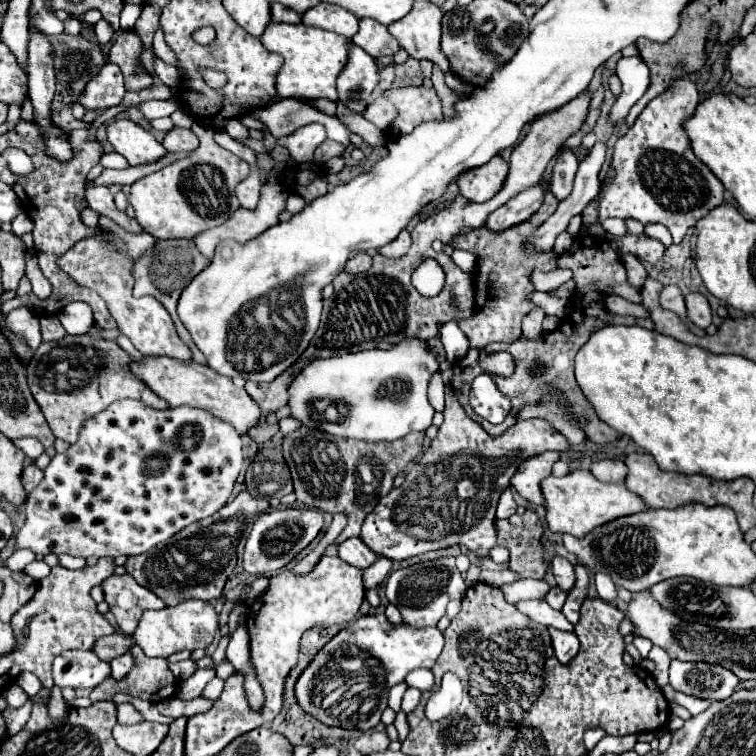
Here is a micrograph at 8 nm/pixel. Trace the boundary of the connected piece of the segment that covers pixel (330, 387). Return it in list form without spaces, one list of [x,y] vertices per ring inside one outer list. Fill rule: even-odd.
[[[407,339],[393,349],[371,349],[371,351],[359,351],[359,353],[347,353],[339,357],[329,359],[315,359],[311,361],[289,385],[289,409],[291,417],[297,419],[301,425],[309,429],[323,429],[329,435],[343,437],[343,439],[361,439],[361,441],[395,441],[405,437],[413,431],[425,431],[431,425],[435,409],[431,409],[431,403],[427,401],[427,381],[431,373],[439,369],[439,363],[435,357],[427,351],[427,343],[421,339]],[[317,399],[329,399],[333,403],[343,401],[347,407],[347,415],[343,421],[325,421],[315,419],[313,415],[313,403]]]

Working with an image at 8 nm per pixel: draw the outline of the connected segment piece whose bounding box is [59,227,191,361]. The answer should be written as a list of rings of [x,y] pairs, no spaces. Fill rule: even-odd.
[[[99,227],[95,233],[99,233],[99,237],[85,237],[83,241],[77,241],[59,259],[59,267],[65,273],[69,273],[79,285],[89,287],[103,297],[103,301],[109,307],[109,313],[117,321],[119,331],[131,339],[131,343],[137,347],[139,353],[169,355],[169,357],[175,357],[181,361],[191,359],[191,351],[179,339],[173,319],[167,313],[167,309],[163,309],[163,305],[159,305],[159,301],[155,301],[155,297],[147,297],[147,295],[141,299],[133,297],[131,291],[133,291],[135,279],[131,277],[131,265],[135,261],[127,253],[127,245],[123,245],[123,241],[119,241],[119,237],[115,237],[113,233],[107,233]]]

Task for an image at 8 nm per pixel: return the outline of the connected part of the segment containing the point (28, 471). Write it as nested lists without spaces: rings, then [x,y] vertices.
[[[35,463],[23,469],[23,487],[27,493],[31,493],[41,481],[43,481],[43,471]]]

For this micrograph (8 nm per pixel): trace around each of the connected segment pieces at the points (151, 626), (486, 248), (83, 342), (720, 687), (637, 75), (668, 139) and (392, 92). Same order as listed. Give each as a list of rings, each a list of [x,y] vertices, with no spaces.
[[[191,599],[175,607],[163,607],[159,611],[145,611],[133,637],[147,657],[169,657],[183,649],[187,651],[209,649],[217,631],[219,631],[219,617],[217,617],[215,607],[207,601]]]
[[[543,179],[541,183],[547,187],[543,207],[539,207],[539,211],[531,215],[527,221],[513,225],[511,229],[505,229],[503,233],[493,233],[491,229],[485,229],[485,227],[467,229],[467,233],[459,233],[459,237],[455,237],[455,241],[449,243],[453,249],[465,249],[473,253],[477,261],[477,273],[473,275],[475,313],[469,319],[457,319],[471,347],[483,349],[485,345],[493,341],[503,341],[503,343],[517,341],[521,337],[523,317],[535,309],[535,303],[531,303],[531,295],[535,293],[535,285],[531,285],[531,273],[535,269],[551,271],[557,267],[559,253],[555,251],[543,253],[543,257],[527,257],[527,253],[523,253],[523,241],[527,241],[527,237],[531,237],[531,233],[535,233],[535,229],[549,215],[555,213],[559,203],[549,189],[549,181]]]
[[[65,335],[61,341],[39,345],[27,363],[27,381],[55,437],[75,443],[79,439],[79,429],[83,429],[83,421],[87,421],[87,417],[95,417],[119,399],[129,397],[145,401],[145,405],[153,409],[169,407],[129,371],[127,357],[129,355],[115,341],[95,339],[89,335]]]
[[[673,661],[669,667],[669,685],[679,693],[697,699],[727,699],[735,693],[737,683],[739,679],[721,665]]]
[[[621,57],[617,63],[617,77],[621,79],[623,89],[609,113],[611,125],[623,121],[631,105],[635,105],[635,101],[639,101],[639,97],[643,97],[649,87],[649,69],[641,57]]]
[[[677,79],[667,91],[663,91],[659,97],[651,99],[647,109],[639,115],[639,121],[615,143],[615,153],[613,153],[613,167],[615,167],[615,179],[607,187],[607,191],[599,199],[599,219],[607,217],[619,217],[619,219],[639,219],[643,225],[645,223],[663,223],[669,233],[673,235],[673,243],[681,243],[685,237],[687,229],[691,229],[697,219],[705,217],[713,207],[723,203],[723,185],[721,181],[703,165],[691,145],[687,135],[683,133],[683,119],[687,119],[699,103],[699,91],[691,79]]]
[[[391,87],[381,93],[397,107],[397,117],[387,127],[387,135],[391,137],[403,137],[411,133],[415,127],[427,121],[441,121],[445,119],[443,107],[439,101],[439,95],[433,91],[433,87]]]

